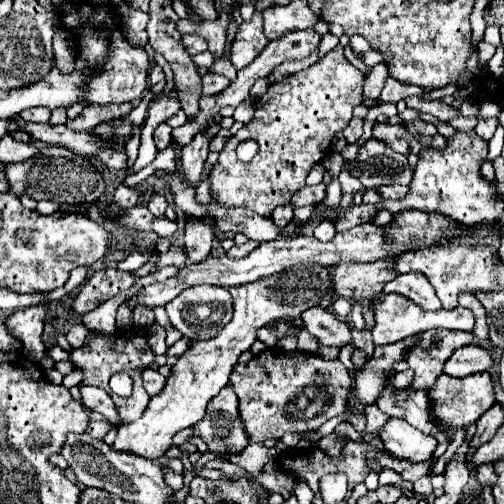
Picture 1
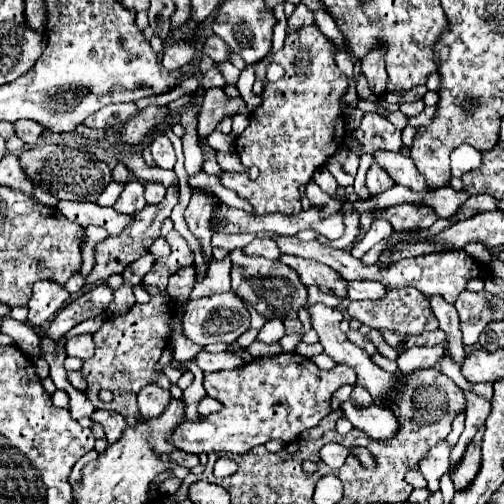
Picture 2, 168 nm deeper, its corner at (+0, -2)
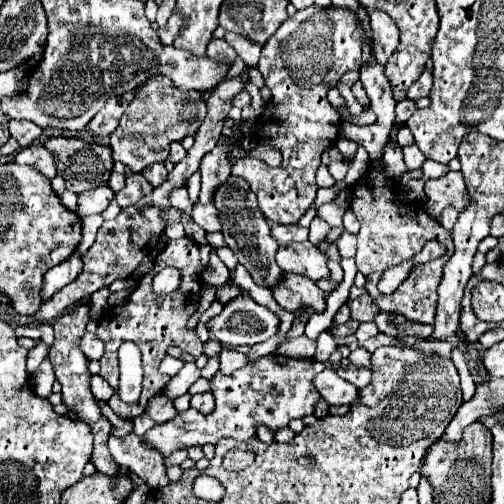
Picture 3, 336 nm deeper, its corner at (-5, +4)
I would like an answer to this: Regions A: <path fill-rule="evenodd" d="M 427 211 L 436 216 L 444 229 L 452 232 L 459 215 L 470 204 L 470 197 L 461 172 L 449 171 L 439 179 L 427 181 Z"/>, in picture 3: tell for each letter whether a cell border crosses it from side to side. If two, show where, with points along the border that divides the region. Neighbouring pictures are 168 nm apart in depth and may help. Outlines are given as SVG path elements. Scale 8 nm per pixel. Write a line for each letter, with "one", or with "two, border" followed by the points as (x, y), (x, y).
A: two, border (459, 214), (452, 206), (448, 205), (436, 216)

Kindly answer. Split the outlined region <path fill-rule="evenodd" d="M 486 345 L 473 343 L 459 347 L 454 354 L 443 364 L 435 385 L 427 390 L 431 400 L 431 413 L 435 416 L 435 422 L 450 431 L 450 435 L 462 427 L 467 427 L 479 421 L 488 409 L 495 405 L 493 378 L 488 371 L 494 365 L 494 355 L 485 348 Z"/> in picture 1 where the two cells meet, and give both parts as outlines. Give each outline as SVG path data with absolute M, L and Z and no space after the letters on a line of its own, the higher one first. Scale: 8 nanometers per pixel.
M480 343L459 347L443 364L441 371L457 378L490 371L494 365L494 355L485 347Z
M440 371L436 378L435 385L427 390L427 395L431 400L431 413L435 416L435 422L443 428L450 431L450 435L462 427L467 427L479 421L488 409L495 405L493 378L488 372L475 373L468 377L457 378L446 375Z

